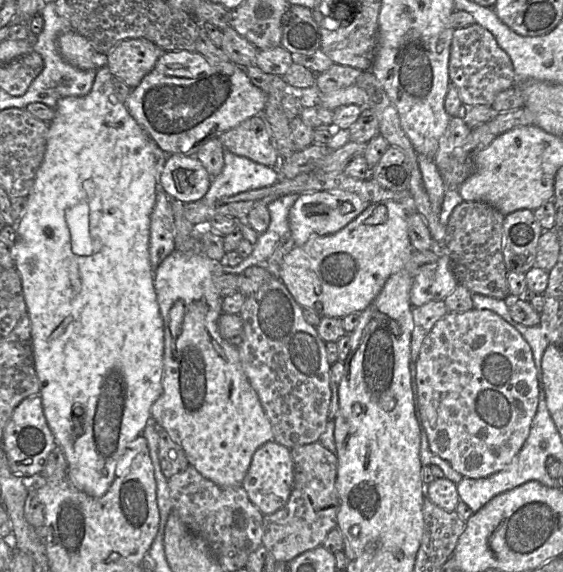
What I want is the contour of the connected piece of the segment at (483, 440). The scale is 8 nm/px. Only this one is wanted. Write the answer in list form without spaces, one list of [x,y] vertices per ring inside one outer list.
[[[489,309],[448,312],[425,338],[416,370],[419,412],[433,453],[472,479],[490,476],[511,463],[529,435],[539,402],[533,353],[518,330]]]

